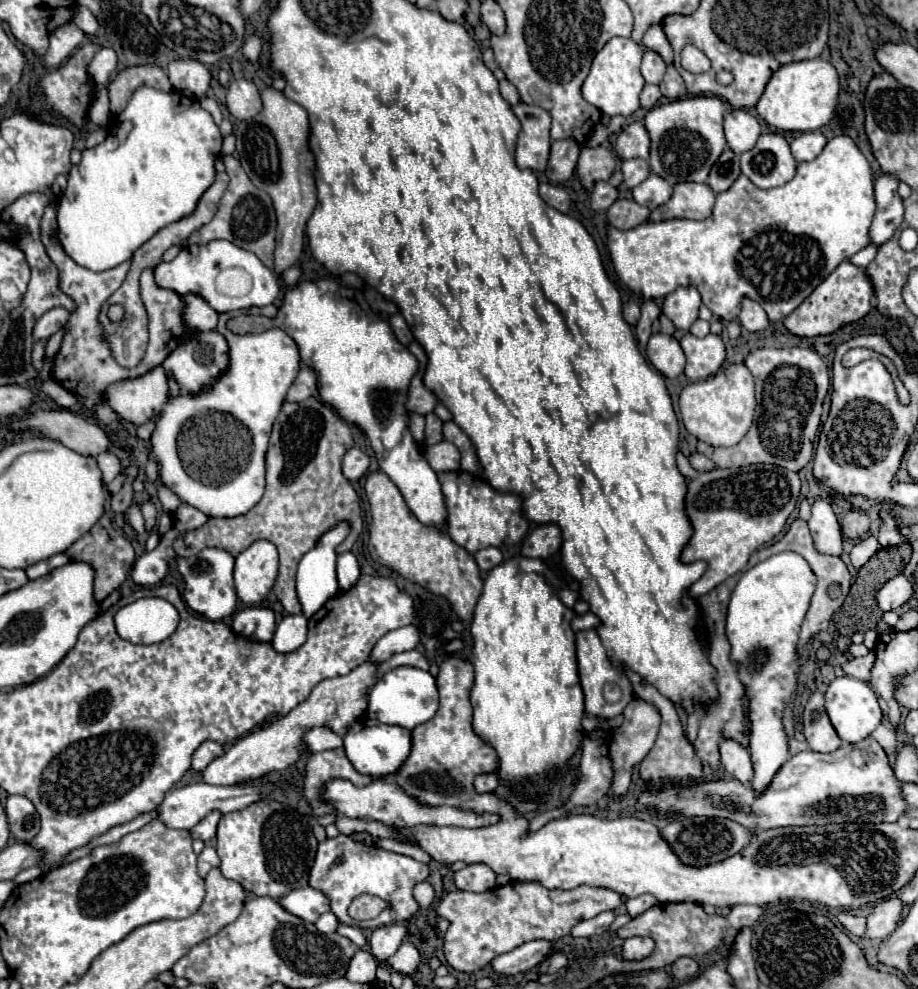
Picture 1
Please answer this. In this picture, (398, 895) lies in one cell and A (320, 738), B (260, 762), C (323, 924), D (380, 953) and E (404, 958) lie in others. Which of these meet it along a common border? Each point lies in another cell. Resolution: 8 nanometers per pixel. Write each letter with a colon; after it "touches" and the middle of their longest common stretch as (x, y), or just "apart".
A: apart
B: apart
C: touches (335, 916)
D: touches (388, 924)
E: apart

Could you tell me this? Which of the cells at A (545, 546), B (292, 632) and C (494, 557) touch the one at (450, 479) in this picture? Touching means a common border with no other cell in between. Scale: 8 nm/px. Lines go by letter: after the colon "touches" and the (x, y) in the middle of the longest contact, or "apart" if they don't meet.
A: touches (523, 538)
B: apart
C: touches (487, 547)

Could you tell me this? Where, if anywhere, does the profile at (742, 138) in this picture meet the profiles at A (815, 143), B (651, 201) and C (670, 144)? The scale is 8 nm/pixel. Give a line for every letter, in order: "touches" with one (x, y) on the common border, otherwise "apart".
A: apart
B: apart
C: touches (723, 127)

